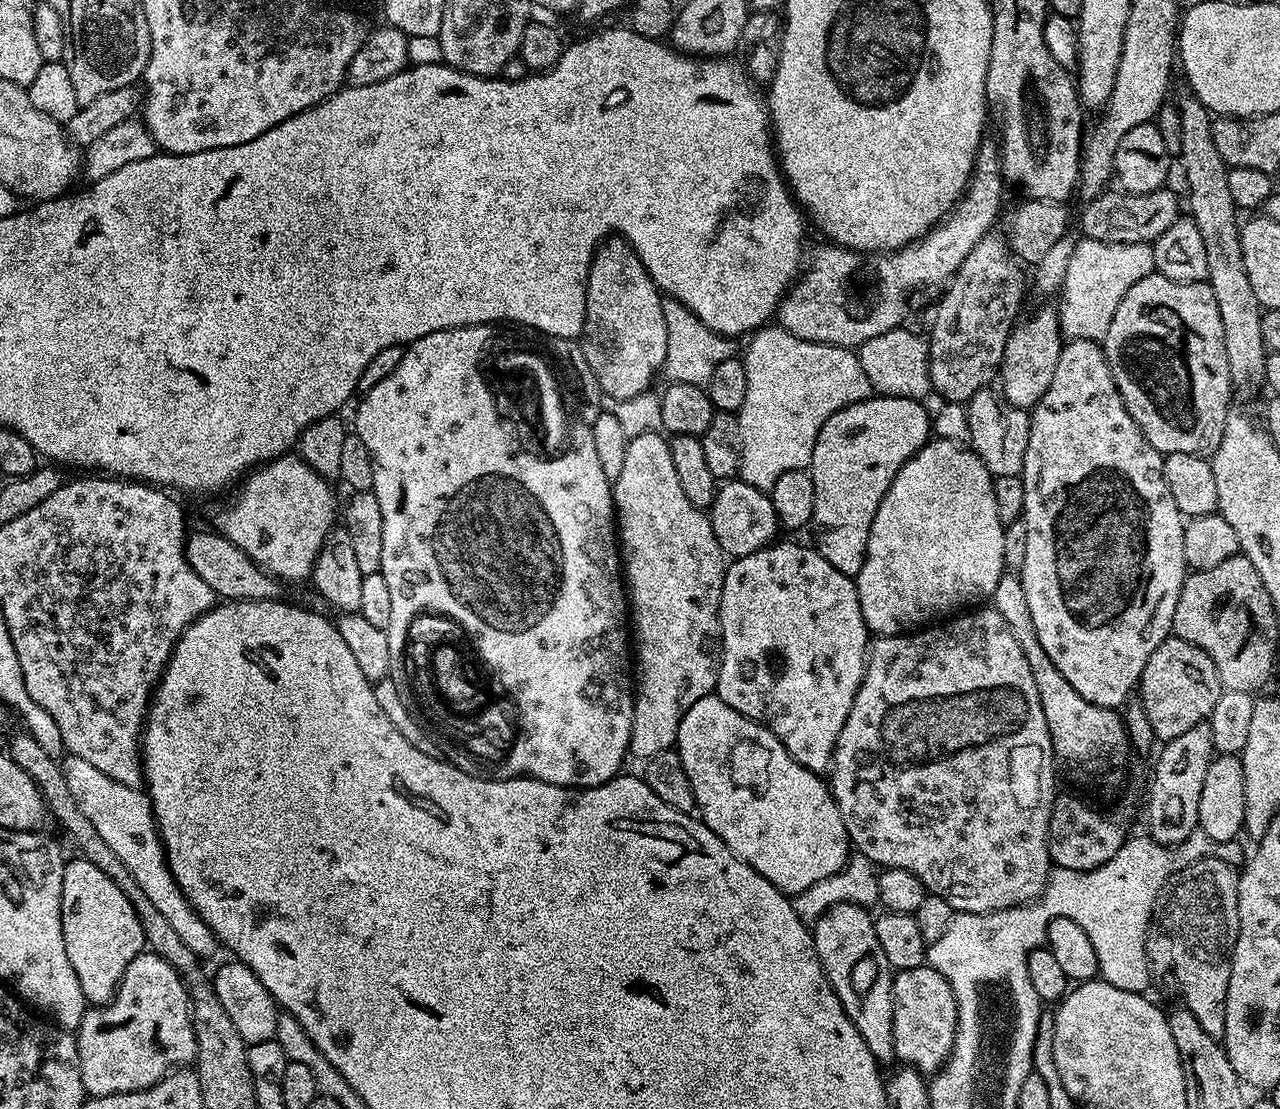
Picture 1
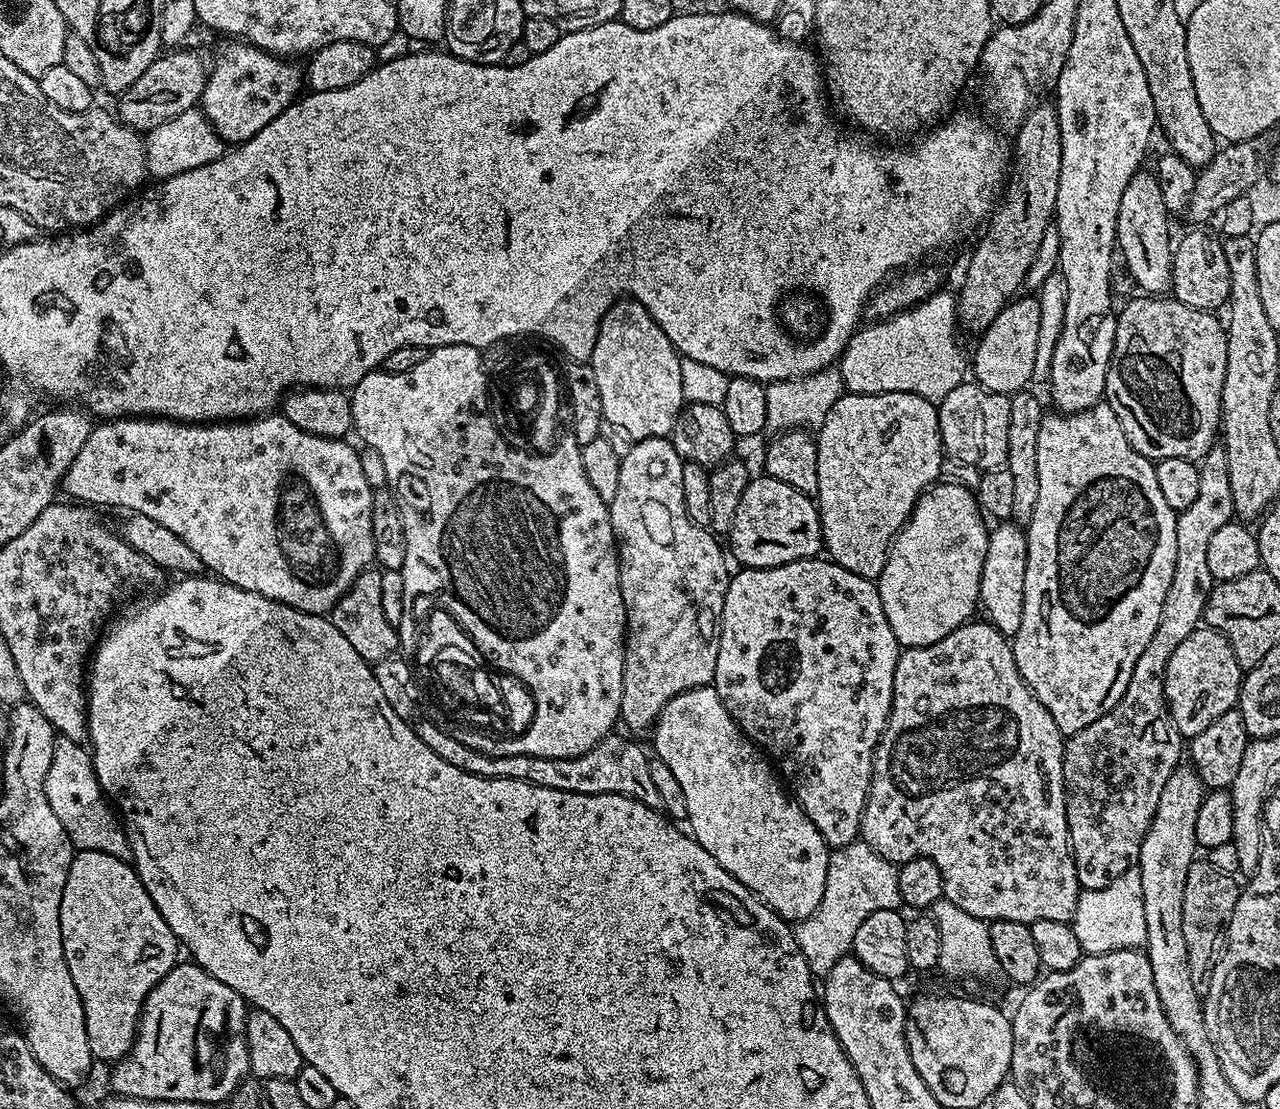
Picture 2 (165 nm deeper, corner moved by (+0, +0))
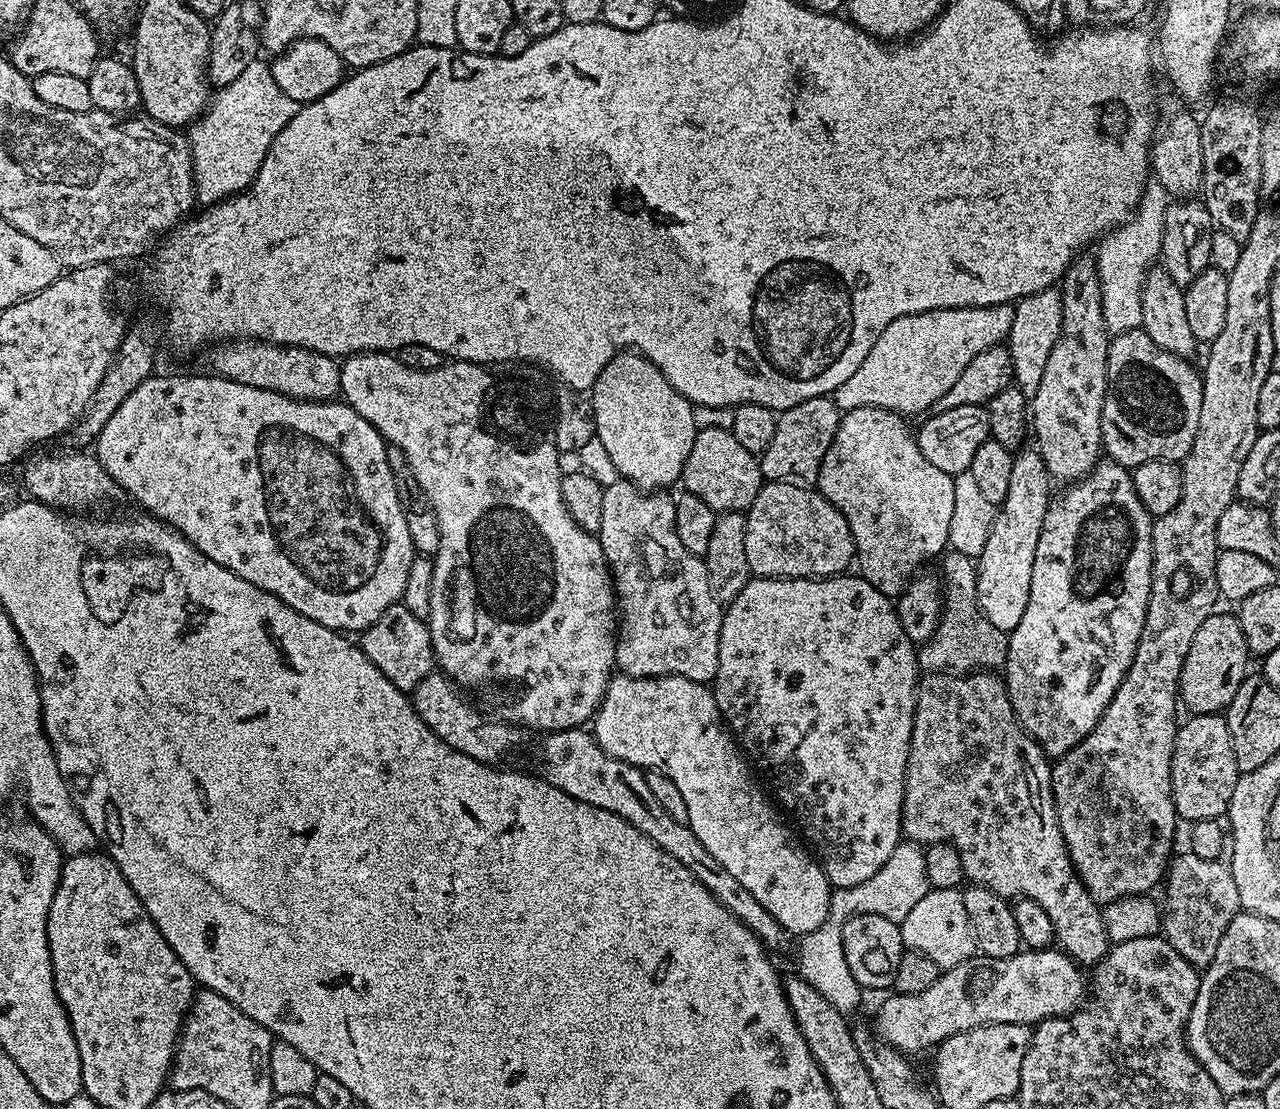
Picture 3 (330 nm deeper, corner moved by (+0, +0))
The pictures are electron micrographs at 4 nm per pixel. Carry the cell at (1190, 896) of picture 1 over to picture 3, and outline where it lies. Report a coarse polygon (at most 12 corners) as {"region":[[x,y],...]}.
{"region":[[1173,855],[1162,935],[1206,970],[1241,911],[1231,867]]}

